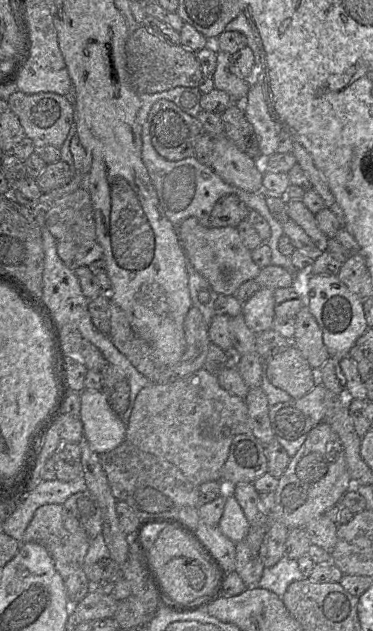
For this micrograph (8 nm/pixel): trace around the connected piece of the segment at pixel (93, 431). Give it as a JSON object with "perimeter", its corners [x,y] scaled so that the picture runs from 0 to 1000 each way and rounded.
{"perimeter":[[[271,618],[214,621],[212,664],[225,696],[257,719],[298,715],[335,697],[338,674],[300,651]]]}

